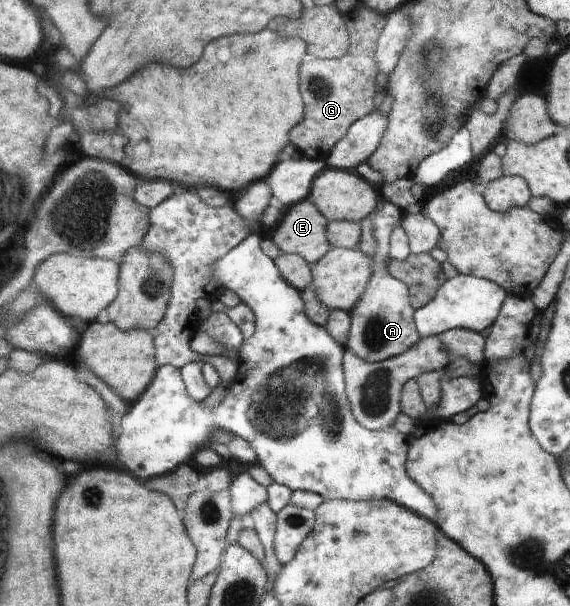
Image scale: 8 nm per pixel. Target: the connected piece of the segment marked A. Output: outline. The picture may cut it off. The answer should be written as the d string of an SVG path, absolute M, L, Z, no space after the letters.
M387 199L379 203L379 207L372 211L369 216L371 227L373 227L373 239L377 243L375 255L371 257L371 281L367 286L366 293L359 298L358 305L350 313L350 330L348 333L347 347L359 359L369 362L380 362L389 358L394 358L405 353L411 347L419 343L419 332L415 331L413 323L413 309L411 309L411 297L408 287L403 281L393 279L387 271L387 261L389 261L389 237L391 231L399 225L401 221L401 211L394 203Z

